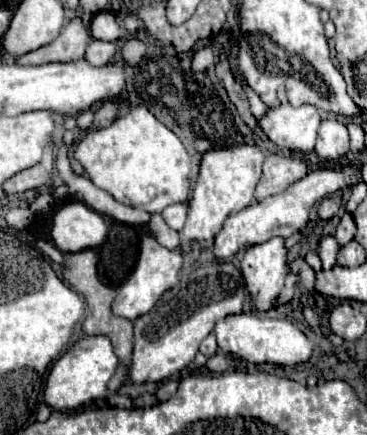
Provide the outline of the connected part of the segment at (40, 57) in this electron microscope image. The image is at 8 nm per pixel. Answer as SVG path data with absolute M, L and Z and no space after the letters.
M75 17L63 29L61 29L61 35L53 43L37 49L33 53L21 55L17 59L17 63L19 65L43 65L43 63L51 63L51 61L83 59L85 49L93 39L89 33L89 27L85 25L85 21L81 17Z

